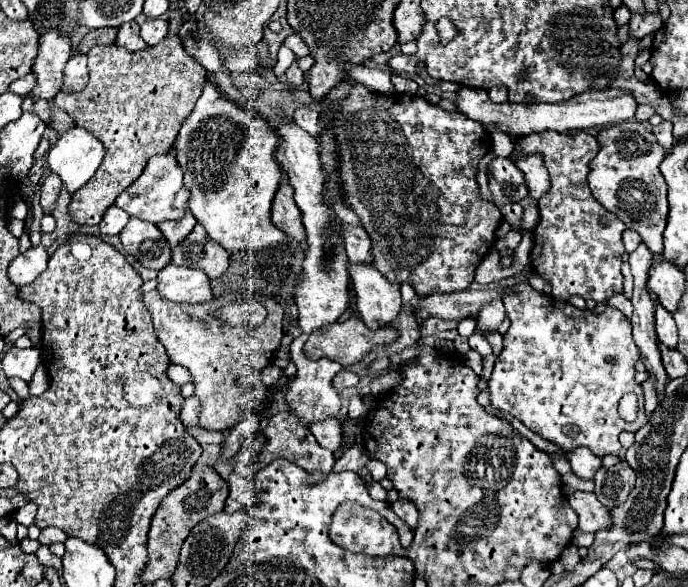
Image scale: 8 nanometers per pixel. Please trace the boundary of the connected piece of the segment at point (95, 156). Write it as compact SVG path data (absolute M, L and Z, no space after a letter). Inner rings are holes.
M73 127L49 149L47 163L49 169L61 177L67 191L75 193L93 177L103 155L105 149L101 141L95 141L89 131Z

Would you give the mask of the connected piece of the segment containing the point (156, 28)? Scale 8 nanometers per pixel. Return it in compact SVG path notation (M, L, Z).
M147 19L141 23L141 37L147 45L157 45L167 35L167 21Z

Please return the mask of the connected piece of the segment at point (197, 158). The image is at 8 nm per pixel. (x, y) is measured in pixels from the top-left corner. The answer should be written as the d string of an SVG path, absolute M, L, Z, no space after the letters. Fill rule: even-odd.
M205 81L203 93L197 99L191 115L183 121L181 131L175 139L177 165L183 169L183 187L189 191L189 207L195 219L205 227L207 235L225 247L229 253L235 251L261 251L277 245L285 239L285 233L271 223L271 203L279 189L283 169L275 159L279 147L277 131L255 111L239 107L237 103L223 97L211 81Z

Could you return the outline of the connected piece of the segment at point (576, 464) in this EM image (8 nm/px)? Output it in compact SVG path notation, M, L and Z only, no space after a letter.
M587 447L585 449L575 449L571 453L567 453L569 457L569 463L571 463L571 469L573 473L583 479L583 481L589 481L595 477L595 473L599 471L601 467L601 459L597 455L593 455Z

